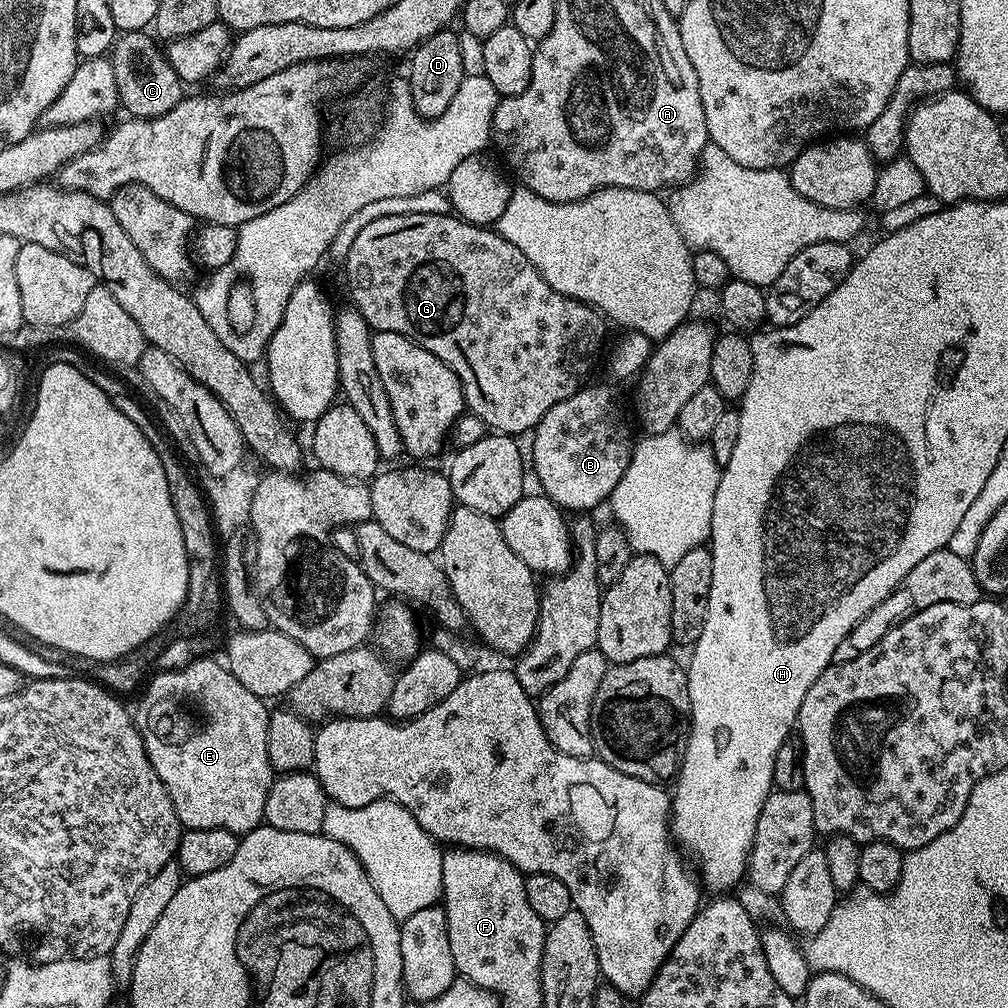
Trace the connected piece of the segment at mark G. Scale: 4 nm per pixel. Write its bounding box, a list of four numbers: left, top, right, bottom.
[344,212,605,433]

